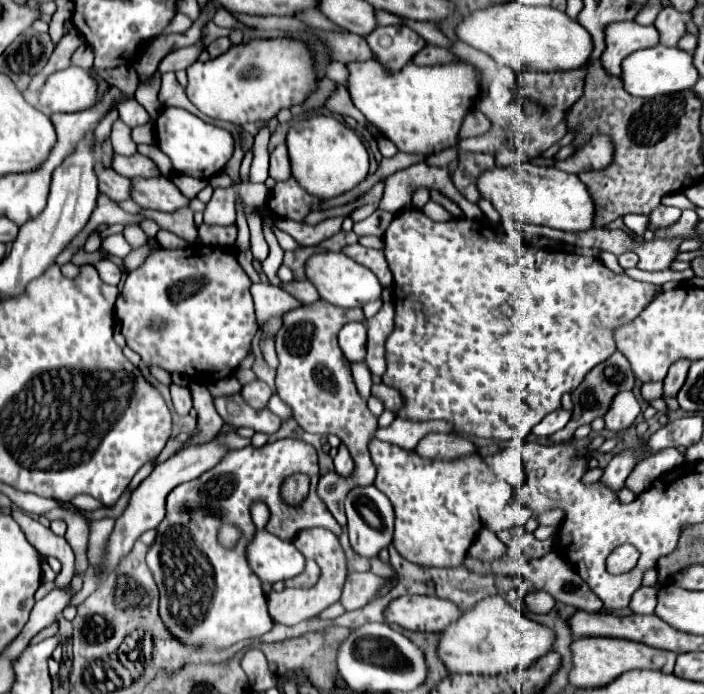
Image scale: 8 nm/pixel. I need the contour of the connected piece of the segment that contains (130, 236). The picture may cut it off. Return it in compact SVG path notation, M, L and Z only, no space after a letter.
M126 225L126 229L124 229L124 237L126 237L126 241L130 243L130 247L142 247L146 241L148 241L148 237L144 235L144 231L140 231L140 227L138 225Z

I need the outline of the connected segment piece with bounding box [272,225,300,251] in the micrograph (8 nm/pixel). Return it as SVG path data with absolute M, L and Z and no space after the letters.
M273 225L272 230L279 242L279 245L282 247L284 251L288 250L296 250L300 247L298 243L287 233L279 230L277 227Z

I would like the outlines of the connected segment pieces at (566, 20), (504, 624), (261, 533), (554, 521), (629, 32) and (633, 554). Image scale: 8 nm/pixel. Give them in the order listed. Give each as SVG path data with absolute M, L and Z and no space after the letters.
M510 1L476 9L456 25L456 37L466 45L490 55L496 63L522 71L568 71L586 65L592 53L588 31L554 7L526 7Z
M484 597L464 611L450 627L438 633L436 655L452 673L498 675L520 667L530 667L540 655L552 651L554 633L512 607L504 597Z
M264 527L256 529L254 539L246 547L246 559L250 569L260 577L260 581L266 583L296 577L302 573L306 561L292 541L282 541Z
M554 507L554 509L548 509L542 515L538 515L538 519L540 519L540 525L560 525L560 521L564 519L564 511Z
M618 21L608 23L604 33L606 33L606 49L600 57L600 63L602 69L614 77L620 77L620 63L630 53L658 45L658 31L654 25L644 27L634 21Z
M620 545L608 556L606 569L612 575L620 575L634 569L640 553L632 545Z

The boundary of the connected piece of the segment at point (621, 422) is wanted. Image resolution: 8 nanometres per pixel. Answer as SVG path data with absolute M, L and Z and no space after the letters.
M622 391L612 401L612 411L608 411L608 415L604 417L604 423L606 423L608 431L620 433L620 431L628 429L638 415L640 415L638 399L634 395L628 395L628 391Z

